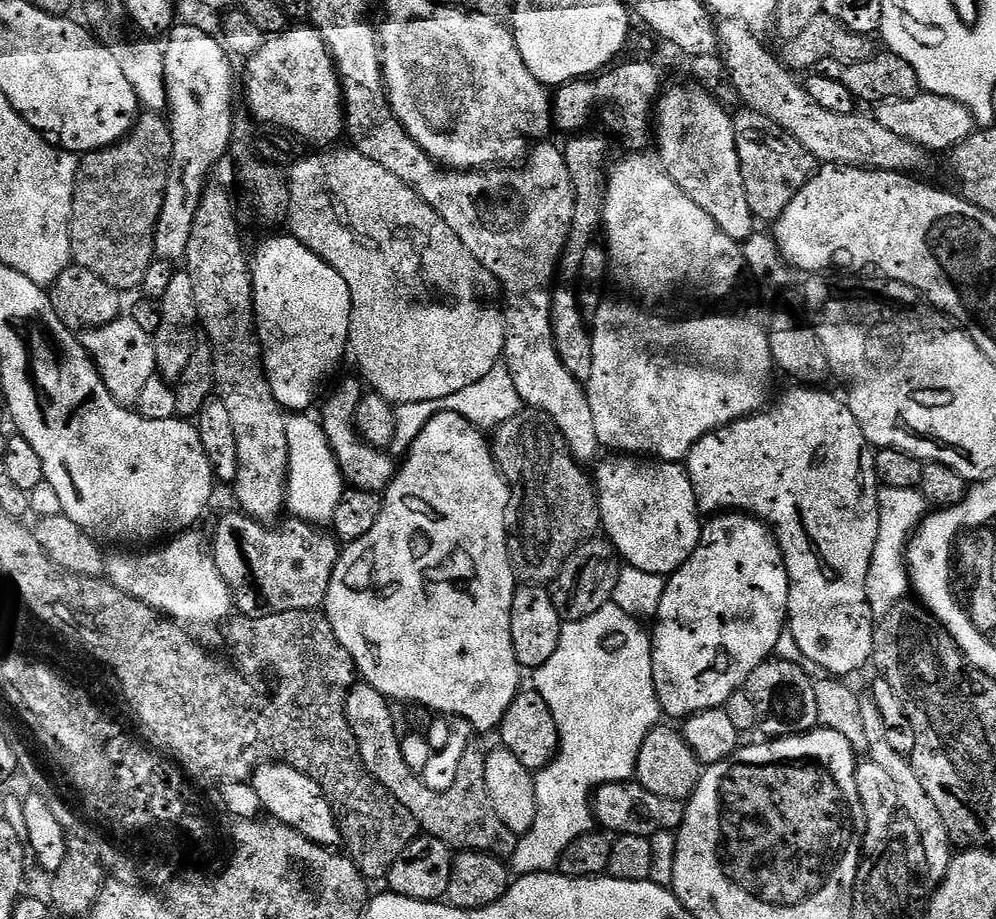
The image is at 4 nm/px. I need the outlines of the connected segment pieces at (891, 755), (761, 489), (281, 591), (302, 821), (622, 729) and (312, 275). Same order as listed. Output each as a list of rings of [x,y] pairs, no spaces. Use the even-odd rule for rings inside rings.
[[[869,723],[867,725],[868,739],[870,741],[870,760],[886,770],[889,780],[893,782],[894,792],[897,795],[896,803],[909,816],[911,823],[917,832],[920,833],[920,841],[926,850],[928,867],[933,873],[944,874],[951,864],[954,855],[954,841],[948,835],[948,828],[944,824],[942,814],[938,814],[938,806],[926,794],[924,783],[920,781],[920,775],[916,773],[913,761],[907,756],[903,756],[888,743],[883,727],[879,723]]]
[[[792,386],[788,393],[777,402],[776,405],[773,403],[771,407],[762,412],[757,412],[755,416],[746,416],[742,420],[735,420],[733,424],[728,424],[725,428],[719,428],[717,432],[711,432],[706,434],[700,441],[693,446],[691,452],[688,454],[686,461],[686,467],[688,469],[688,477],[692,479],[692,485],[696,491],[696,502],[700,505],[701,513],[704,514],[727,514],[729,512],[738,512],[741,514],[747,514],[749,516],[757,517],[764,521],[765,524],[771,526],[774,529],[774,535],[779,543],[780,551],[784,554],[784,559],[787,561],[788,566],[788,623],[786,625],[787,631],[792,632],[792,640],[796,643],[796,648],[809,660],[812,664],[817,664],[820,668],[825,668],[824,672],[831,674],[836,678],[848,678],[851,672],[856,672],[859,668],[869,667],[870,661],[873,659],[875,634],[876,629],[874,627],[874,616],[872,620],[872,608],[868,605],[868,592],[870,596],[870,580],[868,584],[868,575],[873,575],[874,569],[872,566],[872,559],[876,553],[876,543],[880,537],[880,493],[881,489],[878,487],[878,481],[876,478],[876,452],[870,447],[870,441],[865,436],[862,426],[858,422],[858,418],[854,418],[854,414],[848,409],[847,403],[843,399],[840,400],[836,396],[831,396],[828,392],[820,392],[824,390],[817,390],[812,386]]]
[[[292,518],[289,521],[289,524],[269,526],[258,520],[249,520],[247,524],[239,524],[236,532],[240,539],[241,552],[254,581],[254,588],[262,597],[263,603],[268,603],[272,612],[311,612],[324,603],[342,548],[327,531],[303,520]]]
[[[265,762],[252,774],[251,785],[260,799],[260,807],[269,812],[273,821],[284,824],[288,828],[300,832],[312,843],[327,848],[337,847],[342,838],[340,822],[335,808],[329,802],[318,781],[307,772],[300,772],[288,762]]]
[[[617,604],[602,606],[598,614],[585,620],[565,623],[560,629],[558,650],[554,658],[531,673],[531,687],[550,706],[560,735],[560,751],[552,763],[535,773],[536,817],[529,832],[519,837],[515,852],[510,856],[510,868],[516,874],[553,871],[561,856],[576,839],[593,827],[590,797],[604,784],[623,784],[636,775],[636,763],[653,728],[661,723],[660,699],[654,686],[652,638],[639,619],[620,609]]]
[[[291,234],[272,236],[260,244],[256,261],[250,264],[252,303],[258,339],[262,349],[264,374],[281,409],[292,414],[304,414],[316,400],[320,387],[331,378],[344,352],[349,351],[348,335],[352,317],[352,295],[346,278],[320,256],[315,256],[301,240]]]

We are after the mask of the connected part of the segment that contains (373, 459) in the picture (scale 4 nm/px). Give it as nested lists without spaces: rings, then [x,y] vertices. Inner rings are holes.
[[[359,379],[348,380],[328,401],[324,404],[324,413],[318,416],[318,423],[324,430],[328,439],[328,445],[332,448],[332,453],[336,456],[336,461],[340,464],[340,473],[344,475],[345,481],[355,491],[383,493],[392,477],[396,475],[398,468],[393,457],[387,451],[372,448],[371,445],[361,439],[356,431],[356,411],[362,397],[360,390],[361,381]]]

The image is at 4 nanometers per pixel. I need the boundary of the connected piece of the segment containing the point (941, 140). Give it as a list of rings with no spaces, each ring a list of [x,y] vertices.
[[[921,94],[909,100],[885,100],[875,105],[874,117],[878,123],[900,138],[933,153],[951,150],[974,131],[972,111],[950,98]]]

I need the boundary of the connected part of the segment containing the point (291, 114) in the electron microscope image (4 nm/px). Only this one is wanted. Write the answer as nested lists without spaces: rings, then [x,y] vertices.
[[[288,26],[265,39],[264,45],[254,55],[247,57],[246,79],[247,104],[253,117],[261,125],[277,124],[316,146],[332,146],[344,132],[344,96],[340,93],[340,76],[336,64],[328,53],[328,44],[316,28],[293,28]]]

